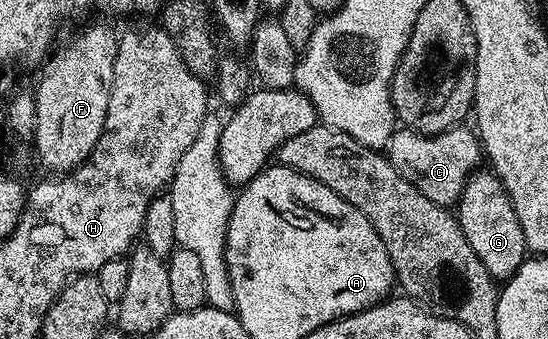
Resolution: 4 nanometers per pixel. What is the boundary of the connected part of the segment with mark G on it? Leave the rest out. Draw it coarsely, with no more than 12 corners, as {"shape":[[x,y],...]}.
{"shape":[[477,169],[458,221],[492,278],[507,280],[529,253],[506,188]]}

